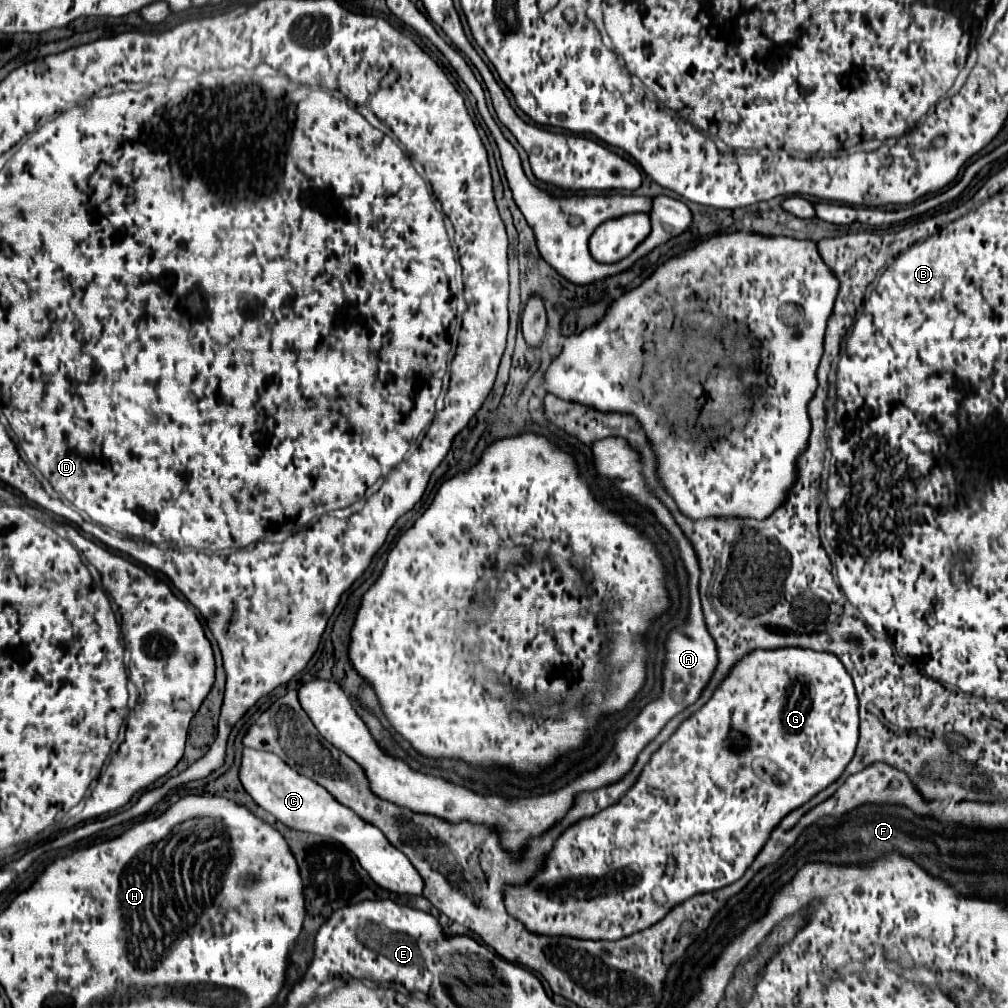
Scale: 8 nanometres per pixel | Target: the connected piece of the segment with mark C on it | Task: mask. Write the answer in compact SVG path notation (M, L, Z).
M244 748L238 776L246 792L254 798L254 802L266 812L270 812L278 822L286 824L288 828L300 830L300 832L320 834L320 836L338 840L358 858L360 866L370 874L370 878L380 888L390 890L394 894L422 896L422 890L424 890L422 876L416 872L410 860L386 840L380 828L376 828L370 822L364 822L358 814L350 812L350 808L342 806L340 802L334 802L334 798L330 798L330 794L326 794L322 786L298 774L294 768L282 762L276 754Z

